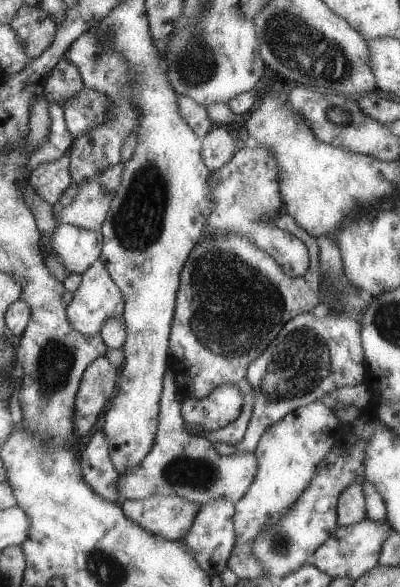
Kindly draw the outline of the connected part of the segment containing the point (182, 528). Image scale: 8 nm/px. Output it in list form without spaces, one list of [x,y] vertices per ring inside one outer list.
[[[152,494],[120,504],[126,518],[140,528],[168,541],[181,541],[190,530],[200,505],[174,495]]]

